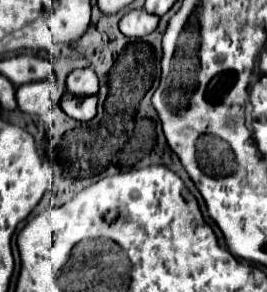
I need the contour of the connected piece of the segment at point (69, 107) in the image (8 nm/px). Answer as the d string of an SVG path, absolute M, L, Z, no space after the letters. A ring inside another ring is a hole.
M65 94L63 100L61 100L61 108L63 108L63 112L69 114L71 118L81 120L81 122L87 122L87 120L95 118L95 114L97 114L97 96L83 98L83 100L79 102L79 100L75 100L75 98L69 98L69 94Z

